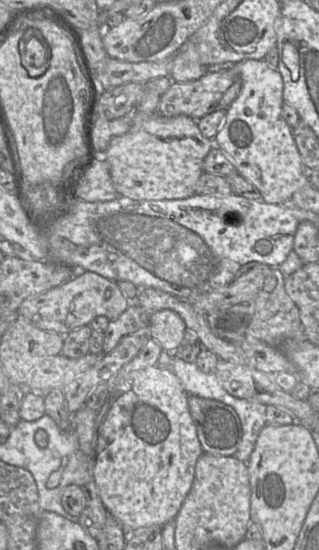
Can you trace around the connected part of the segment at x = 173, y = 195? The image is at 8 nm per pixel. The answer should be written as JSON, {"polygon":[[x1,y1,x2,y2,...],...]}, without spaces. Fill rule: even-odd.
{"polygon":[[136,112,130,129,111,140,103,155,119,196,135,201,186,199,195,193,203,162,215,146,202,135,197,120]]}

